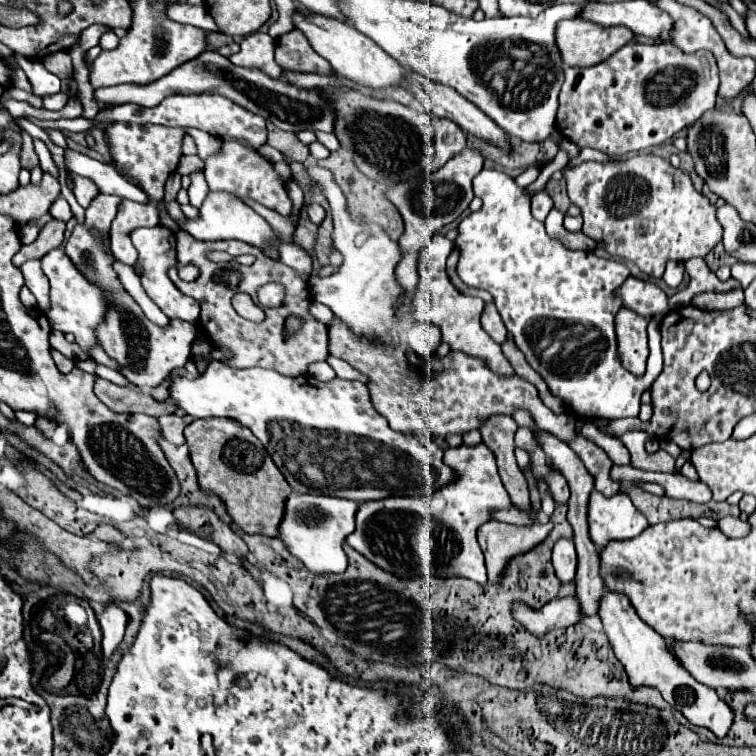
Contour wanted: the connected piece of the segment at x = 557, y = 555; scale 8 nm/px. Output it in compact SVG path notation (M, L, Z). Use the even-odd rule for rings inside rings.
M559 539L553 547L553 567L557 577L567 583L575 577L577 569L577 553L571 539Z

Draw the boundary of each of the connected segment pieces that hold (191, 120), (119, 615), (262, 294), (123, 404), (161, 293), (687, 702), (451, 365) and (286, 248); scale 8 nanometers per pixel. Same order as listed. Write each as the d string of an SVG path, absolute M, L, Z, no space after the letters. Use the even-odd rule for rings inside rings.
M177 95L177 97L167 97L153 109L137 109L137 105L125 103L125 105L113 107L113 109L101 109L95 121L89 121L83 117L59 119L59 121L47 121L45 129L89 131L99 119L113 119L113 121L127 121L127 123L153 123L153 125L165 125L165 127L195 127L195 129L201 129L217 139L237 139L237 141L249 143L253 149L259 149L267 141L265 119L243 109L241 105L233 103L231 99L227 99L223 95Z
M109 603L105 605L105 611L99 615L99 623L103 631L103 655L111 657L123 639L127 613L117 603Z
M277 283L263 285L257 291L257 297L259 297L259 301L261 301L263 307L277 307L277 305L283 303L283 287L277 285Z
M101 377L95 381L97 381L95 395L115 413L145 413L151 417L161 417L161 415L171 415L177 411L177 403L158 402L133 385L121 387Z
M163 225L151 227L151 229L135 229L131 233L133 245L139 251L139 265L143 269L141 275L141 285L145 293L153 299L155 305L169 317L169 319L183 319L187 323L195 323L199 319L199 303L193 301L191 297L183 295L167 277L167 269L171 265L177 265L175 261L175 233Z
M605 591L605 595L599 601L599 617L603 621L605 635L609 637L617 659L625 665L633 687L649 685L659 689L663 699L671 707L681 711L693 725L713 731L719 739L727 735L733 723L733 711L729 709L729 705L713 689L697 683L693 677L689 677L689 673L685 673L685 669L681 669L681 665L677 665L669 643L639 619L627 595Z
M339 321L329 327L329 353L347 361L361 373L371 377L371 401L375 409L389 421L391 429L403 433L429 433L431 437L445 437L449 433L465 433L469 429L477 429L481 421L495 413L511 415L515 409L527 409L535 425L547 433L553 433L581 457L587 471L595 479L595 489L605 497L611 497L619 491L619 483L609 477L613 461L609 455L597 447L593 441L585 439L575 431L575 417L571 413L555 415L537 395L537 389L523 381L521 377L501 377L493 371L485 369L481 361L469 357L465 353L449 353L445 359L423 361L417 355L409 355L403 347L395 343L385 345L367 345L359 337L353 337L343 329Z
M281 245L281 263L293 267L295 273L305 279L311 277L311 255L299 245Z

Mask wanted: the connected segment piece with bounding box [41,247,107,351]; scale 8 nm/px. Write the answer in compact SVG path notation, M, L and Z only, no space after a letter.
M61 247L41 257L41 269L51 285L51 293L49 293L51 309L47 311L51 329L73 333L75 341L85 351L89 351L89 347L97 343L97 339L93 337L93 329L97 327L97 321L105 317L105 307L103 307L107 303L105 295L101 295L101 289L97 289L97 285L91 285L89 281L85 281L85 277L81 277L81 273L77 273L77 269L73 269L73 263L69 261L69 257L65 257L65 251Z

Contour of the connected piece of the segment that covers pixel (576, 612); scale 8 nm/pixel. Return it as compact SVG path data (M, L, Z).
M561 597L549 601L539 611L525 609L525 605L513 605L513 617L525 625L527 631L541 637L545 631L569 627L583 619L581 605L575 603L575 597Z

